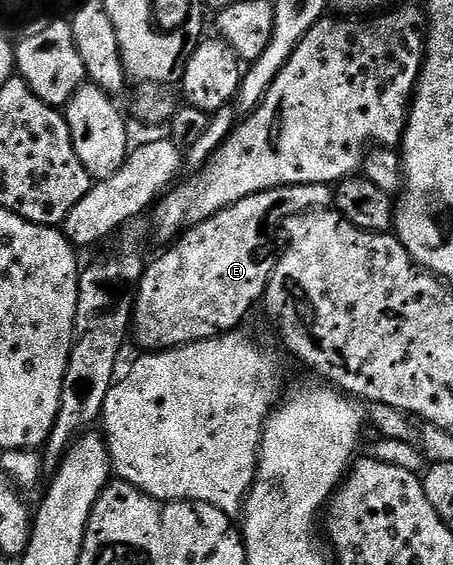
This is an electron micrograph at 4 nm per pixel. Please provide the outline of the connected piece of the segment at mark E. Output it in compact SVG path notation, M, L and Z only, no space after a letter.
M306 183L274 187L250 195L218 211L210 219L191 226L175 242L177 245L173 249L166 250L153 265L151 263L145 268L136 286L134 335L136 331L136 341L141 345L141 350L176 349L179 345L188 345L191 341L210 339L220 336L221 333L239 330L240 320L255 305L257 308L258 302L263 298L266 287L270 283L270 275L276 266L278 249L272 246L272 232L300 213L329 208L333 201L332 185Z

